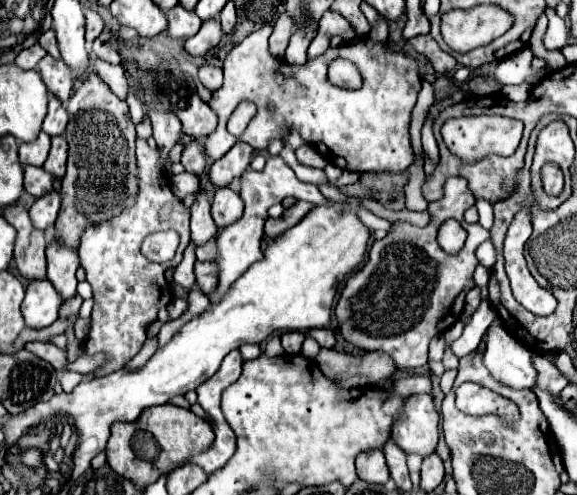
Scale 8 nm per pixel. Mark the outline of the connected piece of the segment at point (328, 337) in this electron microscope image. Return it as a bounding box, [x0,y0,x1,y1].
[308,329,336,349]

